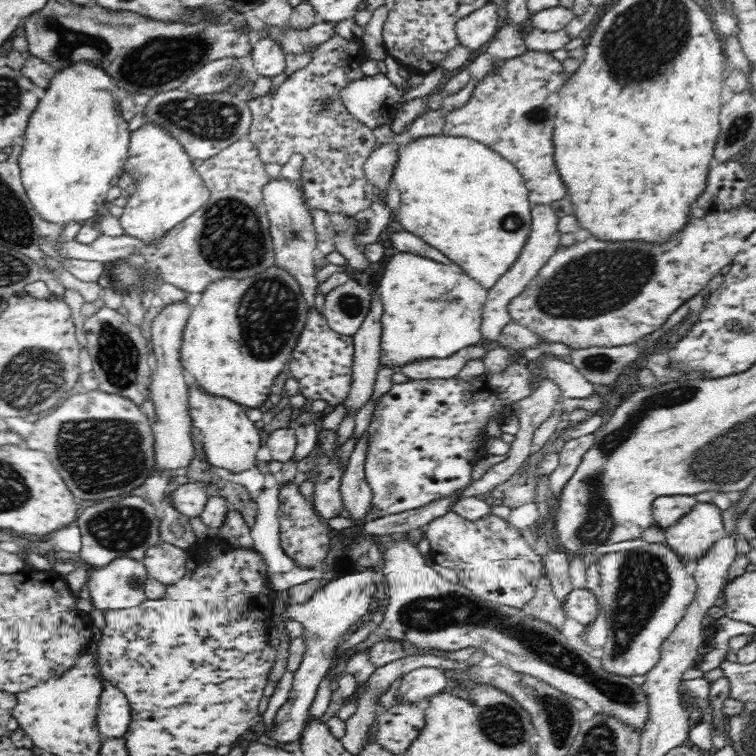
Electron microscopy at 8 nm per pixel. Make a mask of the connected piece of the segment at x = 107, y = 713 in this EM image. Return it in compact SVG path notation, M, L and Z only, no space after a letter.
M100 672L100 681L102 681L102 694L100 694L99 708L97 712L97 725L99 734L105 739L123 738L131 721L131 708L128 699L123 692L120 692L115 686L112 686L107 680L103 680Z

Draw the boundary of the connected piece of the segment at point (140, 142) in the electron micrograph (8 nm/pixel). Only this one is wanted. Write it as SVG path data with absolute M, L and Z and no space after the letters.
M147 122L130 132L124 172L131 175L136 190L127 195L127 204L119 217L119 225L126 234L144 243L155 243L210 200L208 187L202 181L200 173L194 169L192 161L193 158L184 151L184 145L160 125Z

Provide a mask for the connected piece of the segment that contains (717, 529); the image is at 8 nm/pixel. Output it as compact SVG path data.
M697 502L676 524L664 529L664 544L682 560L696 561L718 540L728 536L721 513L712 502Z

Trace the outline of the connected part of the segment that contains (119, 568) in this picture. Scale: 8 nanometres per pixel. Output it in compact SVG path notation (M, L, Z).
M116 557L110 564L88 573L85 593L93 604L93 608L102 611L127 609L138 606L147 599L144 592L144 581L148 578L143 561L128 557Z

